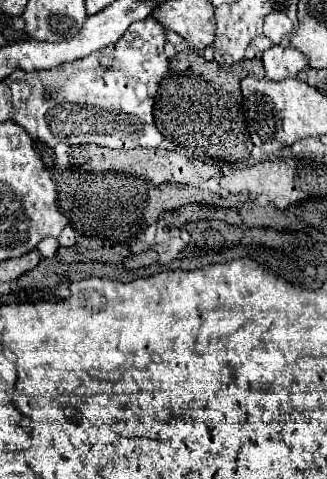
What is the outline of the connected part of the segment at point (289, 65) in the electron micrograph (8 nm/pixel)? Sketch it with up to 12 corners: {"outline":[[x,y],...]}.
{"outline":[[294,47],[264,51],[266,77],[282,81],[306,69],[308,57]]}

